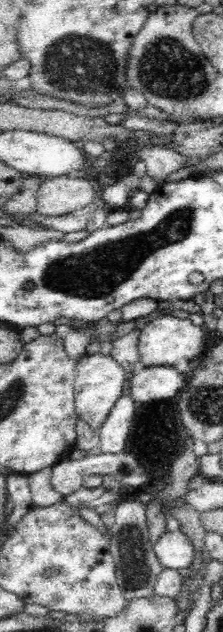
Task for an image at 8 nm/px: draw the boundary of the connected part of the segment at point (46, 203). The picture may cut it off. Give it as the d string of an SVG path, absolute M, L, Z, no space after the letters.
M84 176L43 178L36 193L36 210L47 218L66 216L88 206L97 194Z

